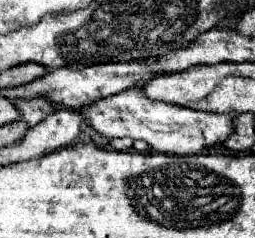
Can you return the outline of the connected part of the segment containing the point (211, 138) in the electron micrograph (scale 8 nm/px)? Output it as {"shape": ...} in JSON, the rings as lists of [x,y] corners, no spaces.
{"shape":[[[130,88],[116,96],[108,96],[90,106],[84,106],[82,112],[86,116],[86,122],[106,138],[128,136],[132,140],[148,142],[148,146],[152,146],[156,152],[180,154],[180,156],[202,154],[202,150],[222,144],[228,138],[228,134],[232,134],[232,126],[236,128],[236,114],[202,112],[178,104],[154,102],[148,100],[136,88]]]}

